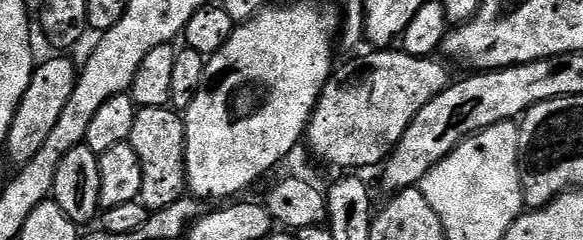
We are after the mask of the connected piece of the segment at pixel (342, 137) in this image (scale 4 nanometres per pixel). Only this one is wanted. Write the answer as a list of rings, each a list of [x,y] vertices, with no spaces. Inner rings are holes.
[[[395,47],[371,52],[375,53],[367,53],[348,65],[340,64],[332,72],[307,124],[306,144],[311,144],[325,164],[347,169],[343,171],[382,166],[409,123],[417,119],[417,111],[449,84],[444,62],[434,56],[414,57]]]

